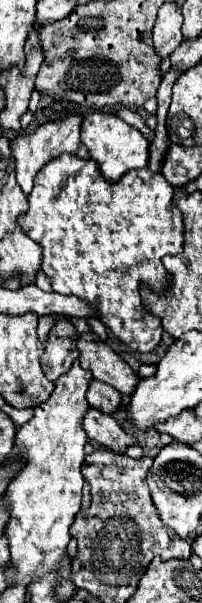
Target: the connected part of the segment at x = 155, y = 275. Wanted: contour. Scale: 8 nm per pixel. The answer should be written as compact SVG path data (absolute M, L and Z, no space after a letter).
M69 153L49 161L37 175L29 195L29 211L19 217L21 229L41 245L43 261L41 269L51 279L53 291L61 295L77 295L91 303L99 311L101 323L105 323L115 337L127 343L139 353L153 351L161 341L161 321L151 315L139 297L139 281L153 291L163 291L169 285L169 273L161 259L165 255L179 255L183 251L183 217L173 203L173 187L161 173L153 173L149 167L141 171L129 171L121 181L111 183L101 177L93 159L79 159Z

